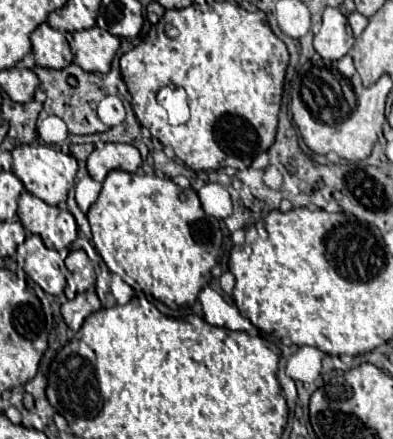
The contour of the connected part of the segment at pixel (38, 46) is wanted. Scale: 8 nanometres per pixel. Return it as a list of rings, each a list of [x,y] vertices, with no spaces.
[[[47,22],[39,24],[37,30],[31,34],[31,44],[37,66],[61,70],[73,62],[73,54],[69,50],[65,34],[51,28]]]

